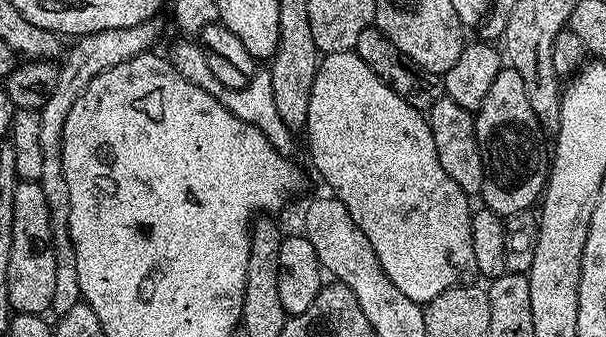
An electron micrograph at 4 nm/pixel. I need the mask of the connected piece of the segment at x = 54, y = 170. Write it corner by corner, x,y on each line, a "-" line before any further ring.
157,19
139,21
133,27
112,27
106,31
96,31
90,35
82,35
76,40
73,48
66,50
63,62
60,64
55,89
51,97
39,108
39,140
43,153
43,173
39,180
43,189
43,197
47,197
49,210
49,224
53,234
53,248
55,249
55,293
51,293
49,311
60,317
71,309
71,305
82,302
79,289
79,273
75,269
75,249
73,238
69,232
69,206
71,193
67,193
67,177
63,169
63,125
67,122
67,113
71,113
71,105
79,101
83,89
99,73
119,65
123,61
133,59
136,55
146,54
149,47
161,35
161,23

